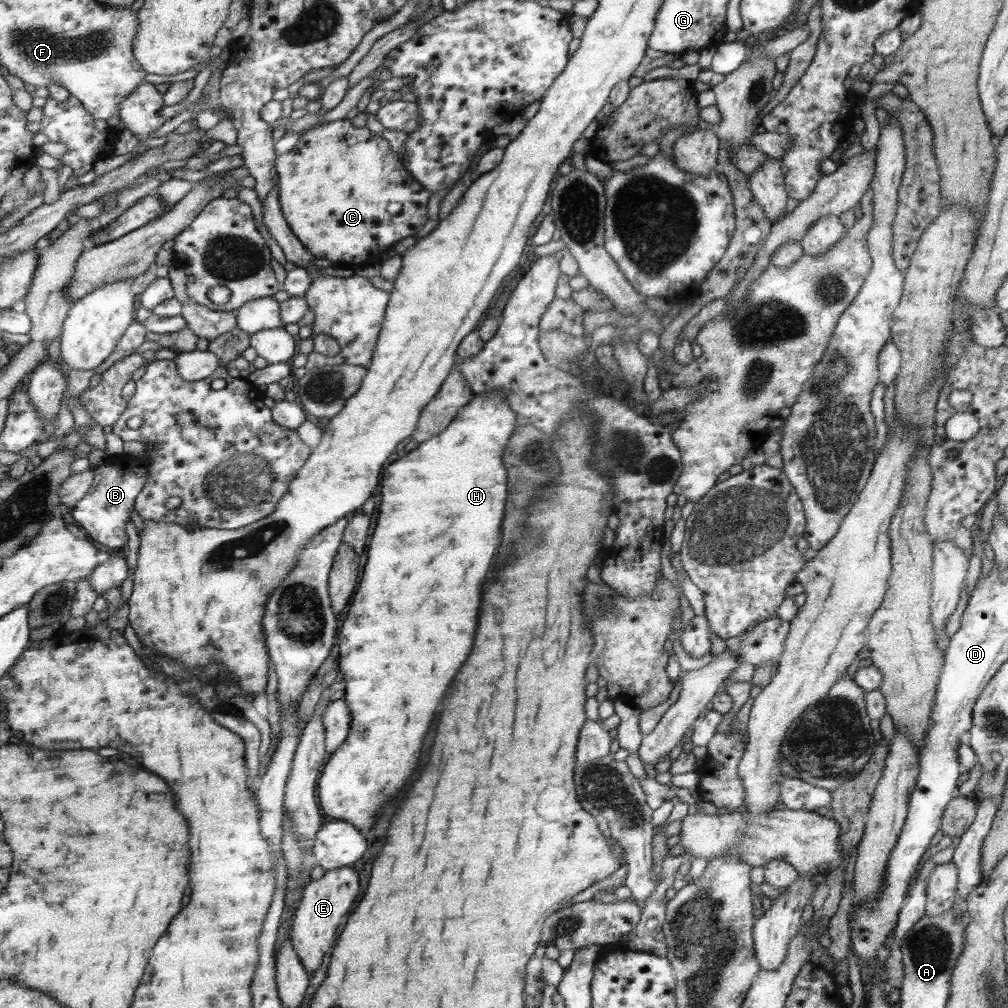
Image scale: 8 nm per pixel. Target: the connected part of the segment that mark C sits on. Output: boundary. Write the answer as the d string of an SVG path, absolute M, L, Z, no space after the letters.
M341 119L338 121L330 122L326 125L314 126L304 133L301 133L300 142L296 145L296 148L292 152L286 154L277 155L276 160L277 167L277 189L280 192L281 211L288 221L292 232L296 235L296 238L317 258L326 258L331 260L334 265L360 267L370 266L372 264L381 264L384 259L381 254L393 249L394 244L402 238L408 238L408 236L416 236L416 233L424 226L427 217L427 204L428 199L432 192L426 189L417 180L414 180L412 173L405 167L404 161L397 152L393 151L392 145L385 139L384 136L375 135L368 128L359 128L354 126L352 119Z

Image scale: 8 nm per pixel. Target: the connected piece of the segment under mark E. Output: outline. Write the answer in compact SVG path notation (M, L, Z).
M346 866L326 871L320 879L312 879L304 886L301 899L291 925L290 943L293 943L297 957L303 967L314 976L314 970L320 968L326 952L330 952L336 944L338 934L342 932L348 916L352 914L354 902L360 894L356 870Z

